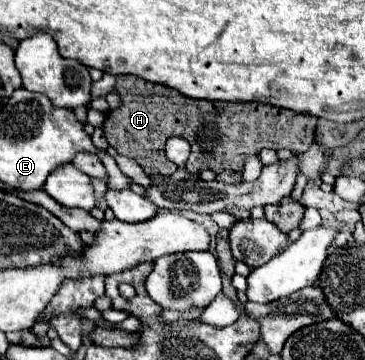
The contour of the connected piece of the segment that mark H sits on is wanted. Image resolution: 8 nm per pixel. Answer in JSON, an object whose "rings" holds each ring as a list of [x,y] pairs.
{"rings":[[[124,75],[116,83],[116,91],[122,99],[122,105],[106,115],[104,121],[104,135],[108,143],[118,151],[118,155],[126,155],[134,159],[148,175],[174,175],[176,163],[172,163],[166,153],[164,145],[168,137],[184,137],[192,145],[192,153],[186,161],[186,169],[190,173],[200,173],[202,163],[204,169],[212,169],[214,173],[220,173],[224,169],[230,171],[242,171],[244,159],[252,153],[260,153],[264,147],[268,149],[290,149],[292,153],[308,151],[308,147],[314,141],[314,129],[316,129],[316,117],[302,115],[290,109],[278,109],[274,105],[262,105],[262,103],[228,103],[228,101],[206,101],[206,99],[190,99],[176,89],[170,89],[166,85],[150,83],[136,75]]]}

